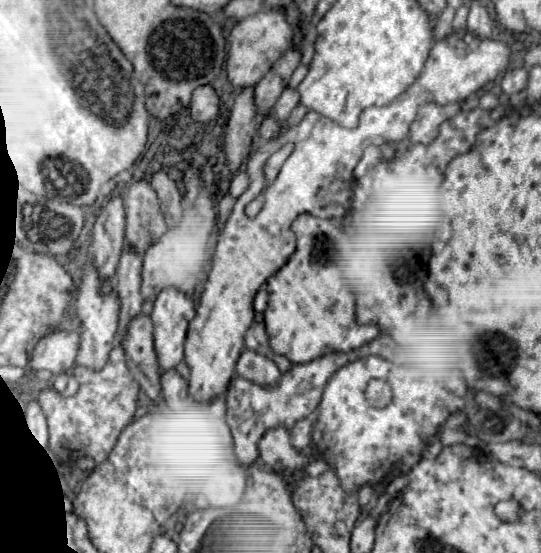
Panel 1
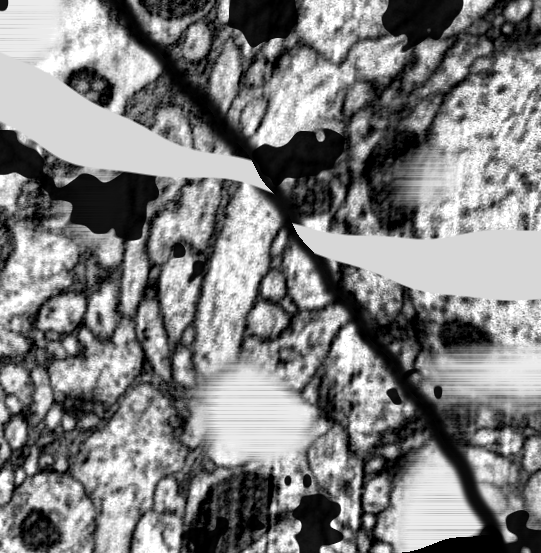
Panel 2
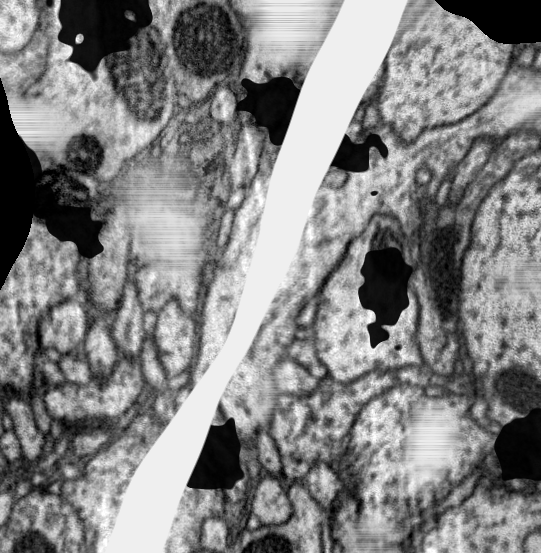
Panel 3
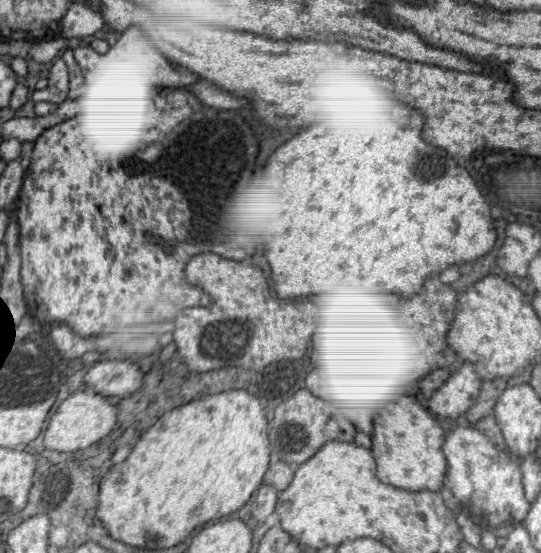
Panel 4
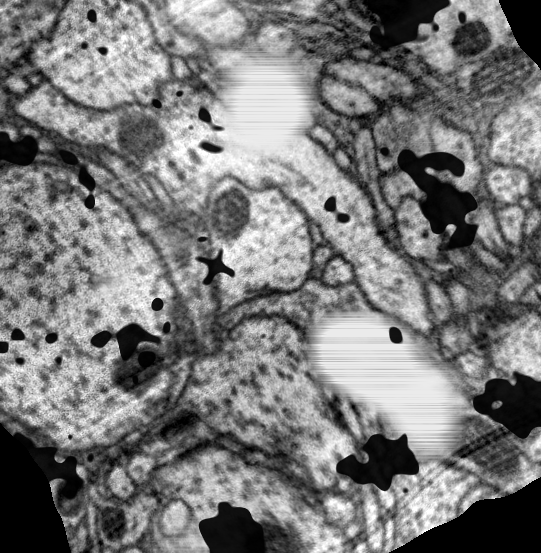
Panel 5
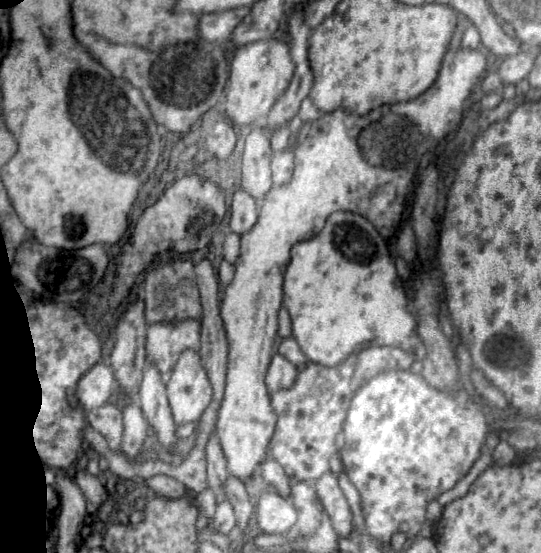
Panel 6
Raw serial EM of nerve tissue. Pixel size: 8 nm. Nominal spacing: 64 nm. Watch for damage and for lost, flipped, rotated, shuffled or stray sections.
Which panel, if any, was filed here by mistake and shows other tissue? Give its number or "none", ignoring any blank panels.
4

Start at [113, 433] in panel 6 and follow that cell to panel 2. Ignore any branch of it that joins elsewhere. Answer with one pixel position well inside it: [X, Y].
[71, 345]

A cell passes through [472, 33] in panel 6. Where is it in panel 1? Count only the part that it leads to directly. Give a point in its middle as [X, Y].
[478, 22]

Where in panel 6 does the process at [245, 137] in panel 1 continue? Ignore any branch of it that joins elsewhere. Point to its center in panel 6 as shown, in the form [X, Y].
[243, 217]

